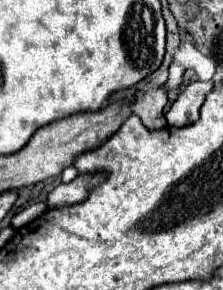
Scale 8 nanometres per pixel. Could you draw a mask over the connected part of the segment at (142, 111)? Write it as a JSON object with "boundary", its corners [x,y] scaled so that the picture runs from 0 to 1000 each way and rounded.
{"boundary":[[[704,293],[623,334],[605,362],[587,362],[587,383],[641,417],[641,431],[668,452],[704,452],[704,445],[749,438],[740,403],[731,403],[740,362],[749,362],[749,321],[722,307],[722,293]]]}

